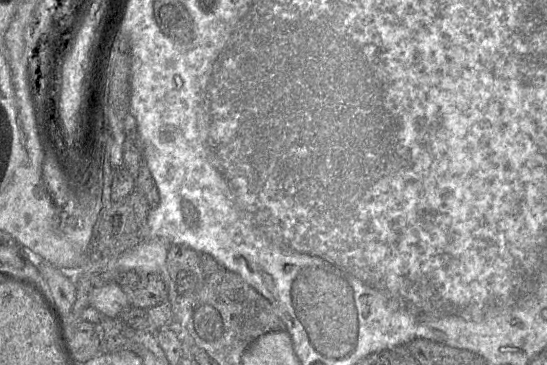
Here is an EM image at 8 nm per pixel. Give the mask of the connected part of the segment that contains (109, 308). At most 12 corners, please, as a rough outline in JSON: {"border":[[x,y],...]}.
{"border":[[114,281],[92,289],[89,305],[106,318],[129,307]]}

